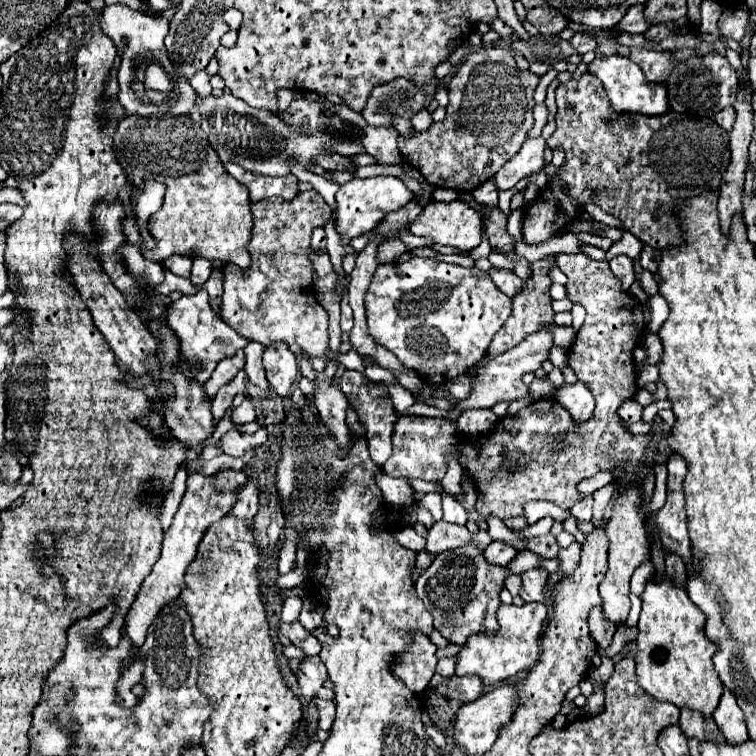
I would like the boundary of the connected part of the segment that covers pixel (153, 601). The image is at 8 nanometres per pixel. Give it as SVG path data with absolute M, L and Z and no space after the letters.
M224 470L224 474L220 474L220 478L216 478L216 482L212 482L212 476L202 476L202 474L190 472L186 494L180 502L180 508L174 516L174 522L172 522L170 530L164 534L160 558L156 560L152 572L144 578L144 582L140 586L140 592L138 592L138 596L136 596L134 604L130 606L128 616L126 616L124 634L132 640L134 648L140 648L144 644L146 632L148 632L150 624L154 622L154 618L158 616L158 612L168 602L172 602L174 598L180 596L180 592L186 586L184 584L186 568L196 558L196 548L198 548L202 536L208 532L208 528L214 522L218 522L222 516L226 516L230 512L230 508L236 502L238 490L244 488L246 482L248 482L248 476L244 472L234 472L234 470Z

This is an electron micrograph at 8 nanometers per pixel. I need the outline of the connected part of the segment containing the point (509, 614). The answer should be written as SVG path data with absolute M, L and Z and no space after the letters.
M532 602L524 606L506 606L500 604L496 612L496 620L500 628L496 632L482 632L482 634L472 634L468 642L460 648L458 652L458 662L456 662L456 674L466 676L466 674L480 674L480 678L486 682L486 686L504 682L512 678L514 674L528 670L536 664L538 660L538 636L542 632L544 620L546 620L546 606L542 602Z

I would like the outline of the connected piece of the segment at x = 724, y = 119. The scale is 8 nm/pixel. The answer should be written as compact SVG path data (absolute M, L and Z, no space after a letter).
M732 106L720 110L720 112L714 116L714 120L716 120L724 130L732 130L732 126L734 126L734 118L736 118L736 112L734 112Z

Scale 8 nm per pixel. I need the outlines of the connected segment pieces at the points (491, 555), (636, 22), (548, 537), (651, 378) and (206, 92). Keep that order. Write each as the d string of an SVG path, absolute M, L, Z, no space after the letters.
M492 542L490 546L484 548L484 558L486 562L492 562L492 564L500 564L500 566L506 566L514 556L516 556L516 548L512 548L510 544L504 544L504 542Z
M638 4L638 6L632 6L626 16L622 18L620 26L616 26L618 30L624 30L628 34L642 34L650 28L652 24L644 18L644 4Z
M542 534L542 536L534 536L534 538L528 538L524 542L524 548L542 556L542 558L556 558L558 556L558 544L556 544L556 538L552 534Z
M657 364L647 365L637 378L637 385L640 388L643 388L648 383L657 382L659 380L658 376L659 370Z
M205 69L197 72L190 80L190 84L201 97L209 96L213 90L210 85L210 76Z

